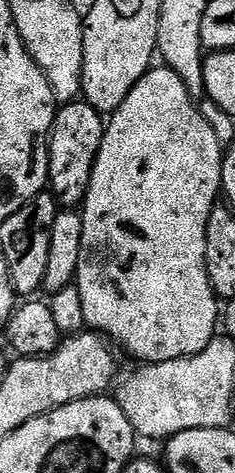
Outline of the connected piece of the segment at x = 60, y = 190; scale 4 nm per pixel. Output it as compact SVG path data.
M84 100L64 103L58 109L49 133L49 180L48 189L58 203L65 208L77 208L84 203L95 160L103 144L106 119L91 104Z

